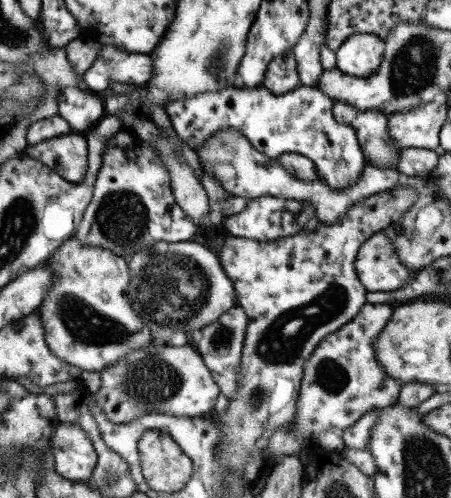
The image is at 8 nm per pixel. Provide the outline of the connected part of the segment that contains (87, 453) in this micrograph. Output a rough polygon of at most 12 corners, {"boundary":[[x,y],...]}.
{"boundary":[[61,423],[51,439],[55,472],[90,479],[97,453],[80,426]]}

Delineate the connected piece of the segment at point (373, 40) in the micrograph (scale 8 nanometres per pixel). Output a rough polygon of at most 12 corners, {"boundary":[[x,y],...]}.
{"boundary":[[354,33],[338,47],[336,67],[371,76],[382,63],[384,41]]}

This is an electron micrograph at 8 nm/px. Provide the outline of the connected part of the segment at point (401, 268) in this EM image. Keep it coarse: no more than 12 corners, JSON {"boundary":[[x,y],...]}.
{"boundary":[[386,233],[360,246],[354,268],[367,292],[398,290],[413,272]]}

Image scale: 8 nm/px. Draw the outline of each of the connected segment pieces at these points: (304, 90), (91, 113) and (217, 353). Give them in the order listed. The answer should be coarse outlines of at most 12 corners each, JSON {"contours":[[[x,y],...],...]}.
{"contours":[[[230,86],[172,99],[165,112],[194,151],[234,128],[276,159],[307,156],[344,189],[366,166],[334,99]],[[62,89],[57,114],[77,133],[107,115],[90,89]],[[240,306],[200,329],[197,351],[230,399],[247,314]]]}

